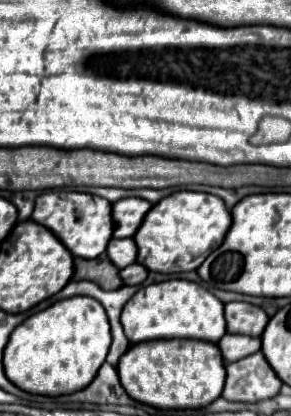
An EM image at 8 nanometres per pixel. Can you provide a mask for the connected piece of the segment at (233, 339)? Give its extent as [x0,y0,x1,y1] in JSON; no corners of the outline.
[217,333,261,363]

